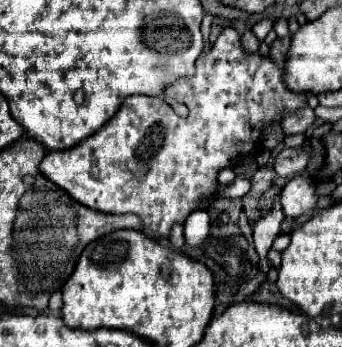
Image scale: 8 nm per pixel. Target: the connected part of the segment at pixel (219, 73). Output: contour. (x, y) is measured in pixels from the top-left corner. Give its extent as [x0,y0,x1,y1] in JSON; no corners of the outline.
[40,28,306,236]

